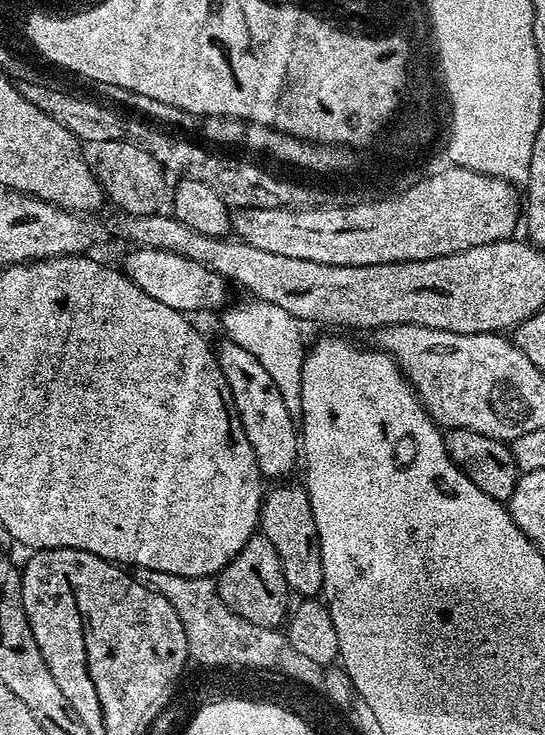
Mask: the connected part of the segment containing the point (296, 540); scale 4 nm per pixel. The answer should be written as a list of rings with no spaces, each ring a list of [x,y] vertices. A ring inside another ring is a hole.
[[[278,486],[265,493],[261,508],[261,533],[278,550],[283,562],[284,577],[289,589],[304,598],[317,597],[324,586],[324,570],[321,562],[320,539],[317,537],[317,524],[309,504],[305,487]]]

